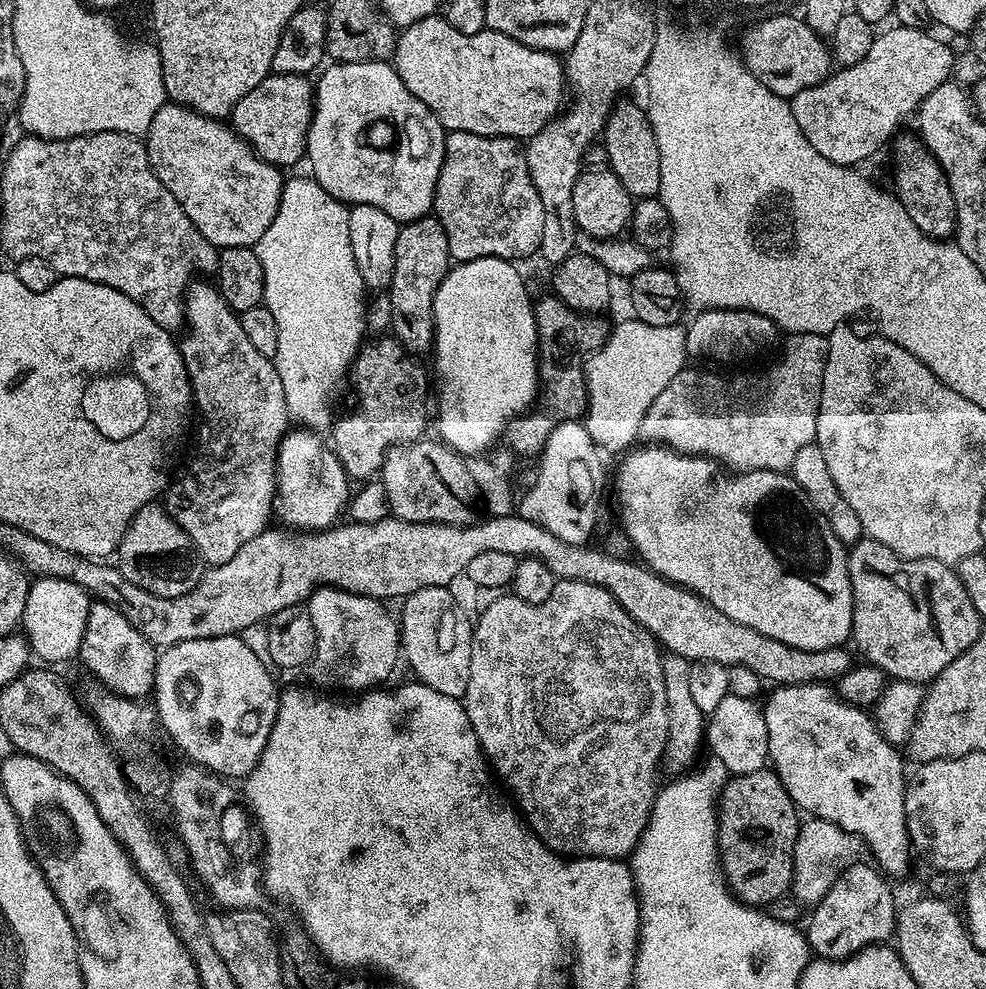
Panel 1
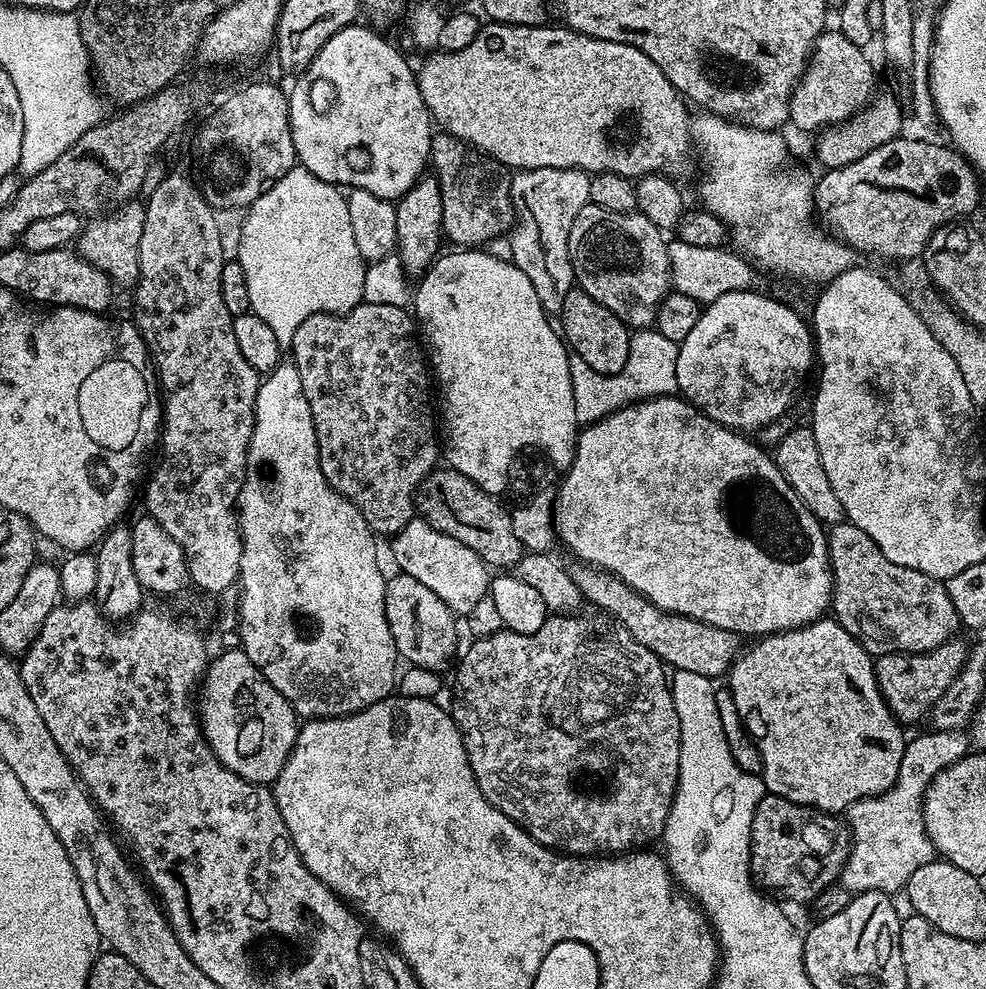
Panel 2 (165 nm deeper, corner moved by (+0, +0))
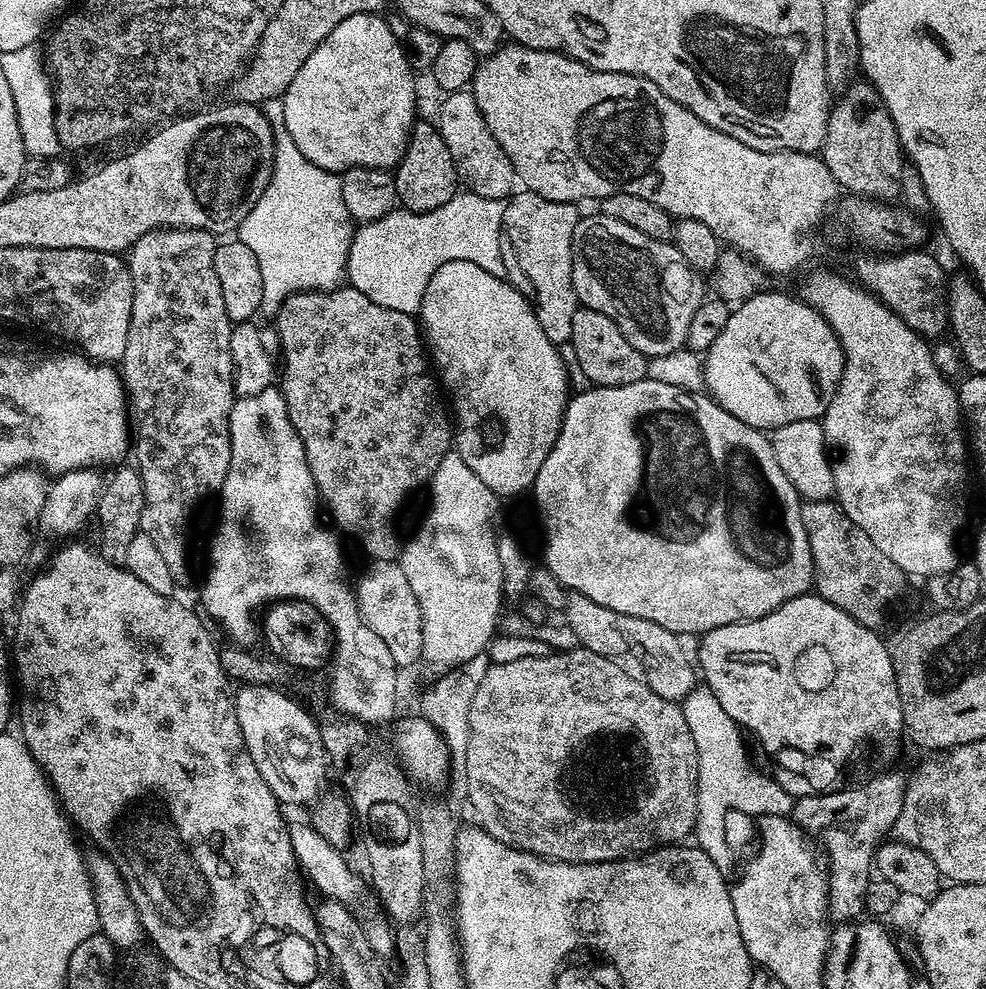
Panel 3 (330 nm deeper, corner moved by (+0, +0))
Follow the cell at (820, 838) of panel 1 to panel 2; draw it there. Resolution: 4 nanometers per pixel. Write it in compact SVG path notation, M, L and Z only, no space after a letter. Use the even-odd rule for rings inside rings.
M964 730L927 731L905 743L898 778L889 792L856 800L846 809L852 846L838 882L853 894L899 893L906 888L914 870L937 859L936 846L926 834L924 825L924 795L938 773L969 755L970 736Z

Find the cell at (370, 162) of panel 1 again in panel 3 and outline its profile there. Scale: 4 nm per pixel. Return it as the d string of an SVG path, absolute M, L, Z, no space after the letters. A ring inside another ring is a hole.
M354 14L350 18L338 22L338 26L334 26L332 33L320 43L318 50L314 50L314 54L310 54L310 58L306 58L302 70L298 70L298 75L294 77L294 82L290 82L282 99L284 102L284 125L290 138L294 138L294 146L298 146L298 150L302 150L302 154L306 154L306 158L322 170L337 174L349 172L352 168L395 169L404 156L408 138L412 134L412 126L418 120L413 65L410 63L405 45L392 33L387 19L380 14Z

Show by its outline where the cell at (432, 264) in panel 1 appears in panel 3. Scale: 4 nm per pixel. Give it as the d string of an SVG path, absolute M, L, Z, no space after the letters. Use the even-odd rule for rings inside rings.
M417 122L413 124L404 156L396 165L394 175L399 207L407 208L409 212L438 210L438 206L450 202L450 198L456 196L458 177L454 161L435 123Z

